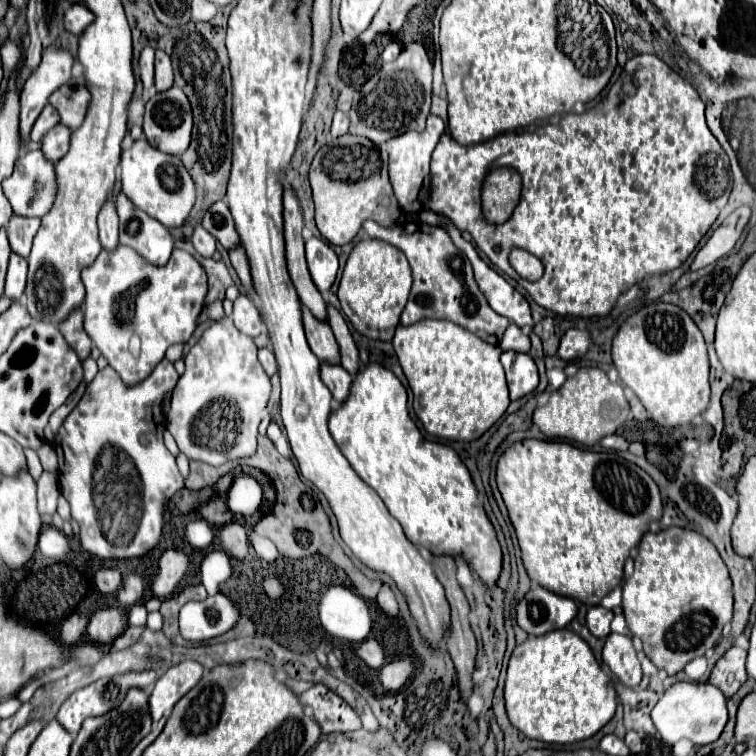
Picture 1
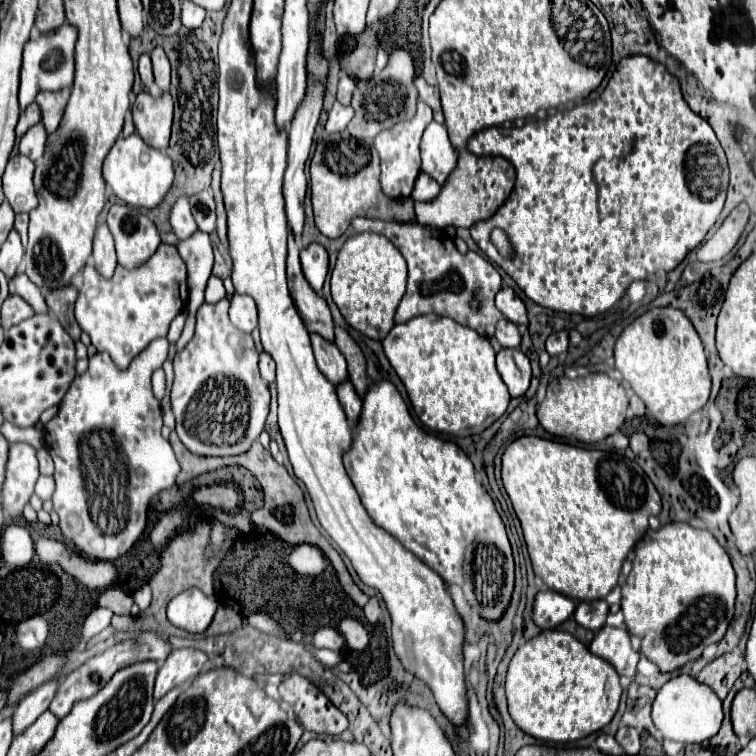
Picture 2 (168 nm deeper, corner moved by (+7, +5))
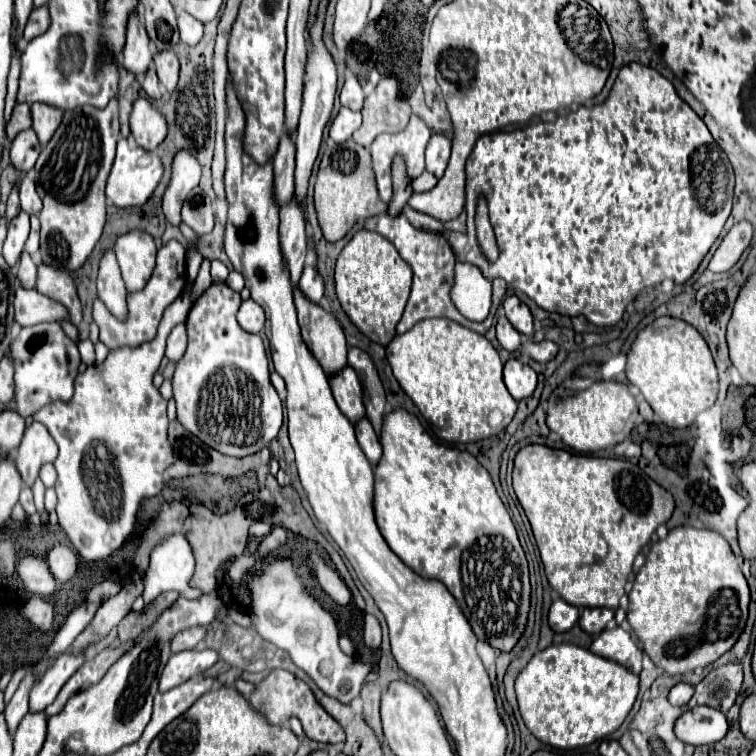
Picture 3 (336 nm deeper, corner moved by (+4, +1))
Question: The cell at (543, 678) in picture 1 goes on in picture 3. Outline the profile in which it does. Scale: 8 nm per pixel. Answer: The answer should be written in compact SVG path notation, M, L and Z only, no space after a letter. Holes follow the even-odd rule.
M551 644L533 654L515 680L521 718L529 732L555 748L571 750L613 734L639 692L639 676L575 644Z

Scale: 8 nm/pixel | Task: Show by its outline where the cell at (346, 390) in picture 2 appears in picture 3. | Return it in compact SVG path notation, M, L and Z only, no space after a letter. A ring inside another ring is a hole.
M367 418L359 420L359 424L355 424L355 432L357 432L357 440L359 440L361 450L365 452L369 462L375 466L377 460L381 458L381 444L379 444L379 438L377 438L371 422Z

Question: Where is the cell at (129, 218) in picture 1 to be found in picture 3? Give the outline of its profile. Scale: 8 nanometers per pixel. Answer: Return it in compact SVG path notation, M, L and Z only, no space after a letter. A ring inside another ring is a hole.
M129 230L115 242L115 254L127 290L141 290L155 268L155 242L143 230Z

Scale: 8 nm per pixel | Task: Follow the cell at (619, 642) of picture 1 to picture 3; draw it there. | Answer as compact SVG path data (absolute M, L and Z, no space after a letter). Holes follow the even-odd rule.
M607 628L603 630L591 644L589 648L593 654L603 656L607 660L619 662L621 666L629 668L631 672L639 674L641 672L641 658L643 652L637 648L637 644L633 642L631 634L625 632L623 628Z

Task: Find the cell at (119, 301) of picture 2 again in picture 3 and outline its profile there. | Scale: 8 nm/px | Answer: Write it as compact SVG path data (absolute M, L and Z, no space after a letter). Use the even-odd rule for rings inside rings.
M171 240L157 250L155 270L145 288L141 288L139 292L127 292L127 316L123 320L111 316L111 312L107 312L107 306L99 298L93 300L93 322L99 326L99 340L109 350L117 350L121 346L133 348L141 346L143 342L151 342L165 308L171 306L175 298L179 298L185 292L185 286L187 286L185 248L179 242Z

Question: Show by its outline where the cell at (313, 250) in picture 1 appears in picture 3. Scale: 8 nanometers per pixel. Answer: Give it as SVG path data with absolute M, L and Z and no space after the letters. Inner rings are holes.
M305 266L301 280L299 280L299 288L303 290L303 294L311 300L311 302L319 302L323 298L323 278L319 274L319 270L315 266Z

